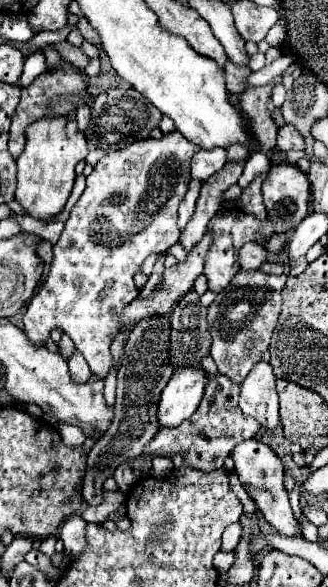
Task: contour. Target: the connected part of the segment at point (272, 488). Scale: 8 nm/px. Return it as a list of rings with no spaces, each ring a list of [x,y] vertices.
[[[248,439],[240,445],[236,445],[236,449],[232,449],[230,457],[234,461],[234,473],[238,475],[240,483],[248,491],[248,495],[254,499],[258,511],[268,519],[268,523],[274,525],[280,535],[302,537],[302,527],[300,527],[296,515],[292,513],[292,507],[288,501],[288,491],[284,489],[284,465],[276,457],[276,453],[268,445]]]

